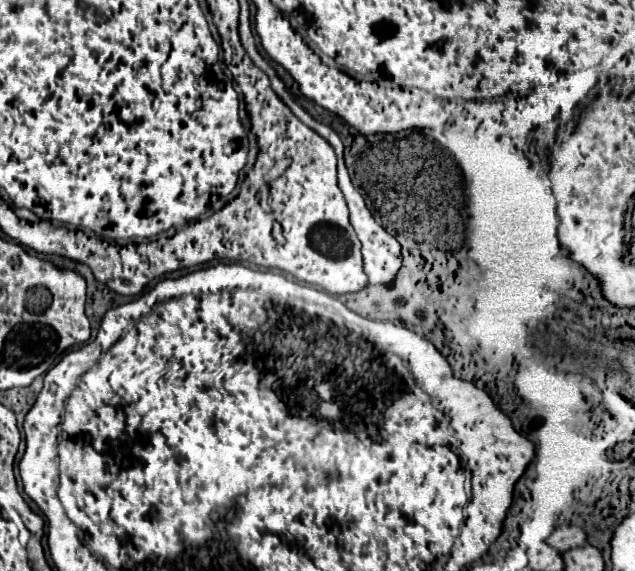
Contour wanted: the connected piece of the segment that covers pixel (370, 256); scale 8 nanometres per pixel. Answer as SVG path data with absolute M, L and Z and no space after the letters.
M330 128L330 130L322 130L320 132L328 144L334 148L336 156L338 156L338 184L340 184L340 190L344 192L344 200L348 204L348 212L350 212L350 224L354 228L354 232L358 234L360 242L362 242L362 262L364 262L364 272L370 280L370 284L390 284L398 272L398 268L402 266L402 254L400 254L400 244L396 242L396 238L392 234L388 234L372 216L372 212L366 208L364 204L364 198L358 194L358 190L352 186L350 182L350 176L348 176L348 170L344 166L344 146L342 146L342 140L338 138L338 134Z

